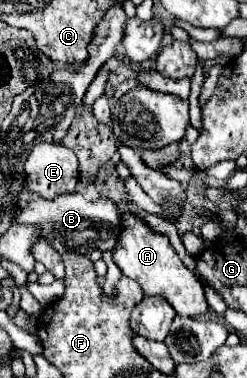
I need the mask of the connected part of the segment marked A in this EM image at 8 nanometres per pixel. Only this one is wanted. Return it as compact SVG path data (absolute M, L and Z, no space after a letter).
M125 213L123 217L125 231L121 231L117 247L113 249L113 261L119 265L125 277L135 279L145 295L159 295L163 297L175 311L177 315L185 317L199 317L209 311L209 303L205 299L205 289L201 281L189 271L183 261L177 257L175 249L171 247L169 239L165 235L153 233L145 221L139 217Z

